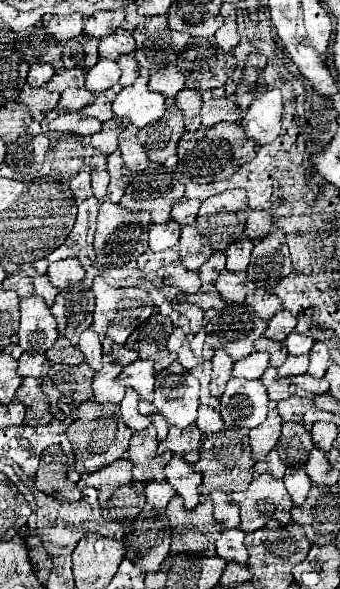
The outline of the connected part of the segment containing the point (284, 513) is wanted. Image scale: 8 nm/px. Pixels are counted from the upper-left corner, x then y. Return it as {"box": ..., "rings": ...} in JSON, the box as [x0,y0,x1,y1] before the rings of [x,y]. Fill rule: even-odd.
{"box":[233,474,291,524],"rings":[[[257,474],[245,492],[233,494],[233,500],[243,512],[259,512],[265,516],[263,524],[269,520],[291,520],[291,496],[283,480],[277,480],[271,474]]]}

